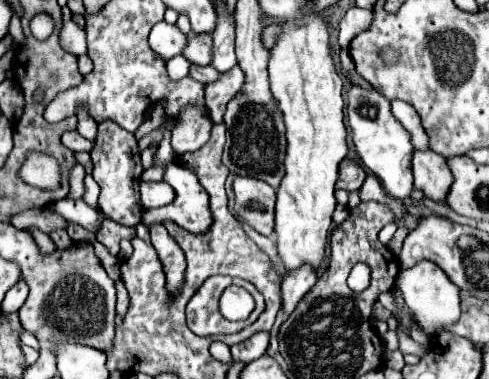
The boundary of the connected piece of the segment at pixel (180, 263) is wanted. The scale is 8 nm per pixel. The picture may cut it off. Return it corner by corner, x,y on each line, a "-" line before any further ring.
162,224
150,226
150,238
164,264
164,272
168,278
168,290
170,294
174,294
184,282
184,266
186,266
184,252

